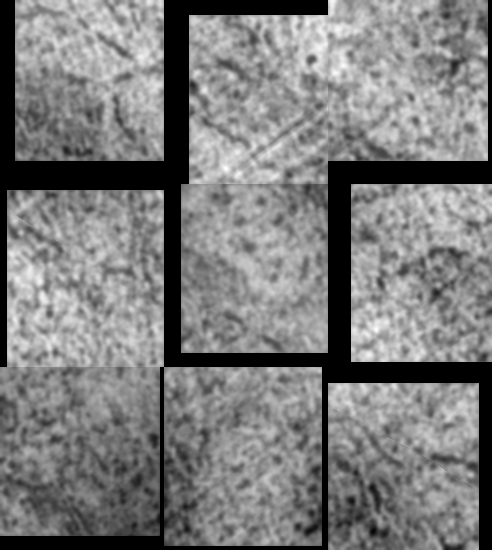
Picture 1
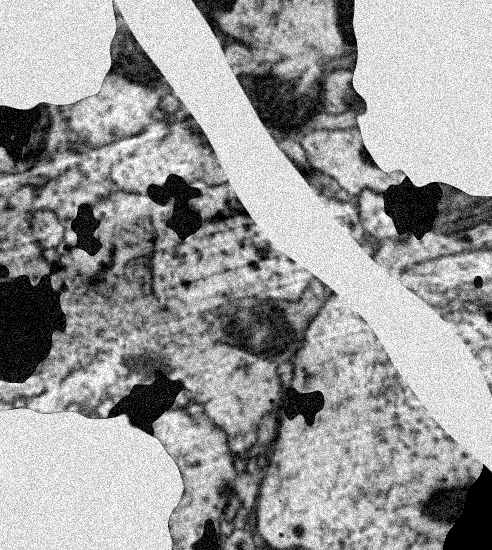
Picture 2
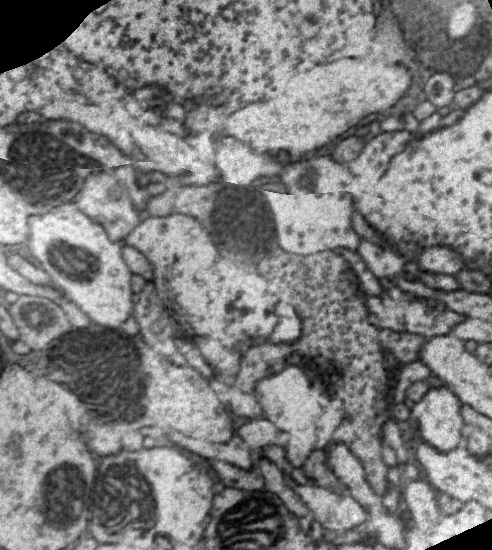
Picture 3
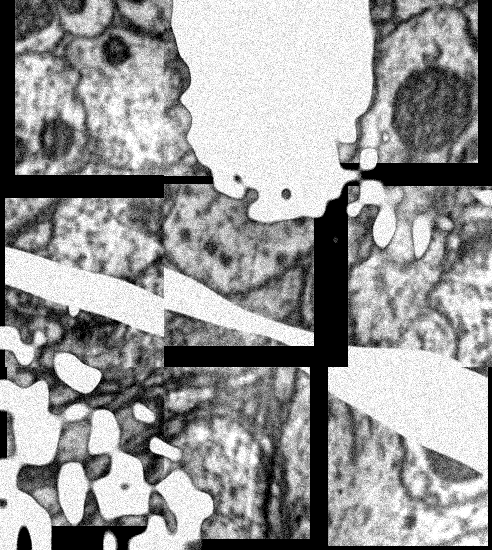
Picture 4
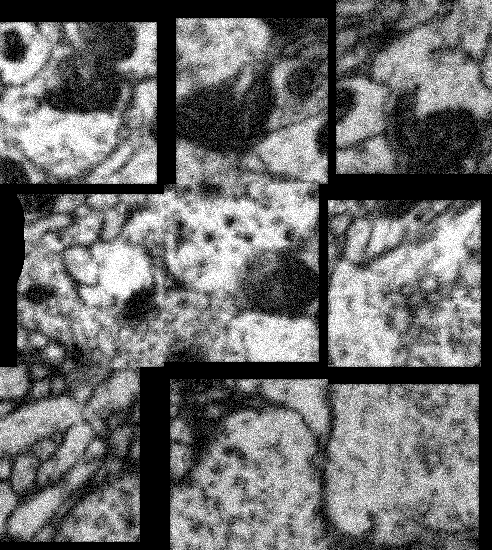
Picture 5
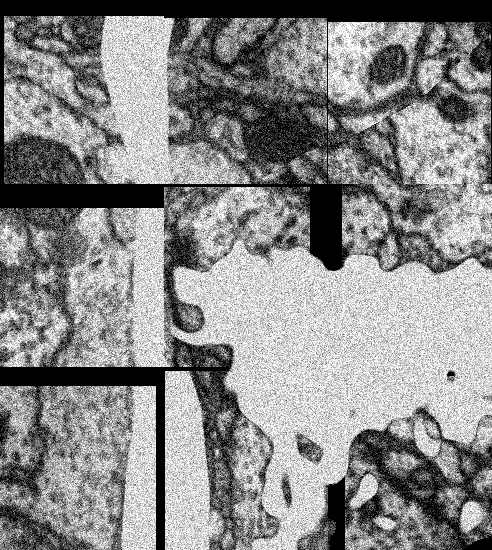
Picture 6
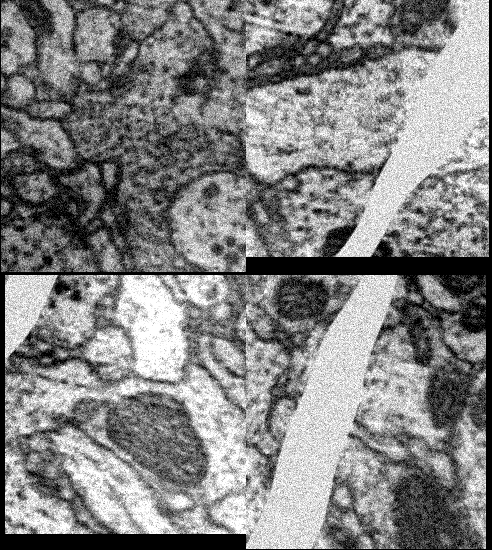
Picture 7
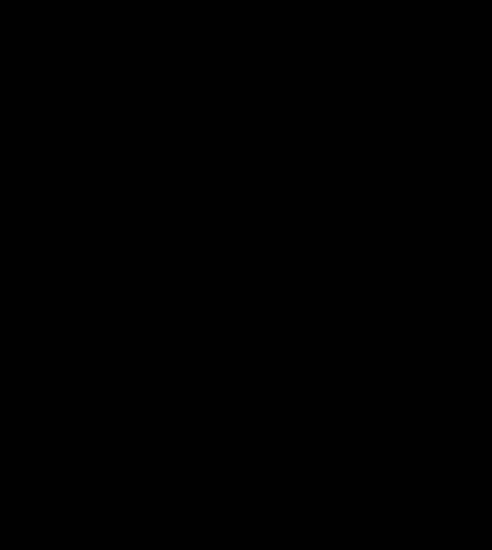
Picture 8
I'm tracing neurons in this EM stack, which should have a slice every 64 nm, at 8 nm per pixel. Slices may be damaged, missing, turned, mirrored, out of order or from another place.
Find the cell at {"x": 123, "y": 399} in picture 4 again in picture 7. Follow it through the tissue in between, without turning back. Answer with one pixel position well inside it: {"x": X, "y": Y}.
{"x": 110, "y": 171}

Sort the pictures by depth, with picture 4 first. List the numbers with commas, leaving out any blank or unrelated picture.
4, 6, 7, 1, 2, 5, 3

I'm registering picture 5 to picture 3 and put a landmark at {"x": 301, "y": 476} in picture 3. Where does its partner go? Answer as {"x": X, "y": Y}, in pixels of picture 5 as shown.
{"x": 52, "y": 247}

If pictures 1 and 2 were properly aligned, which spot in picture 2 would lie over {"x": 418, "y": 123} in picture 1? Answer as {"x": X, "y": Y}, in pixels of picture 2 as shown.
{"x": 77, "y": 116}

